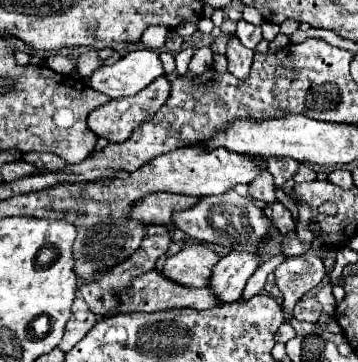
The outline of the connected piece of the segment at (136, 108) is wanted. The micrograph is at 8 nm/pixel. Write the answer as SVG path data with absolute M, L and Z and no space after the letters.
M161 76L161 78L157 78L157 82L151 82L145 90L137 92L135 96L129 96L129 98L115 98L115 100L107 102L105 106L93 110L93 112L89 114L89 118L87 118L87 124L89 124L89 128L91 128L97 136L107 138L109 142L125 142L125 140L131 136L131 132L133 132L133 128L135 128L137 124L141 124L143 120L151 118L151 116L163 106L163 102L169 98L169 88L171 88L169 82L165 80L165 76Z

